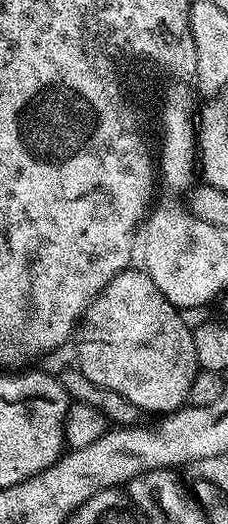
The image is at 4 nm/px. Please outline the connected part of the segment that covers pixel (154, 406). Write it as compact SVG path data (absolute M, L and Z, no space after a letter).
M123 269L103 286L84 312L80 322L82 338L78 341L76 368L96 386L123 396L143 414L177 413L187 404L188 387L192 387L192 379L200 372L196 359L194 330L189 324L186 326L182 317L185 316L180 310L168 303L164 295L160 295L160 287L152 283L145 269Z

